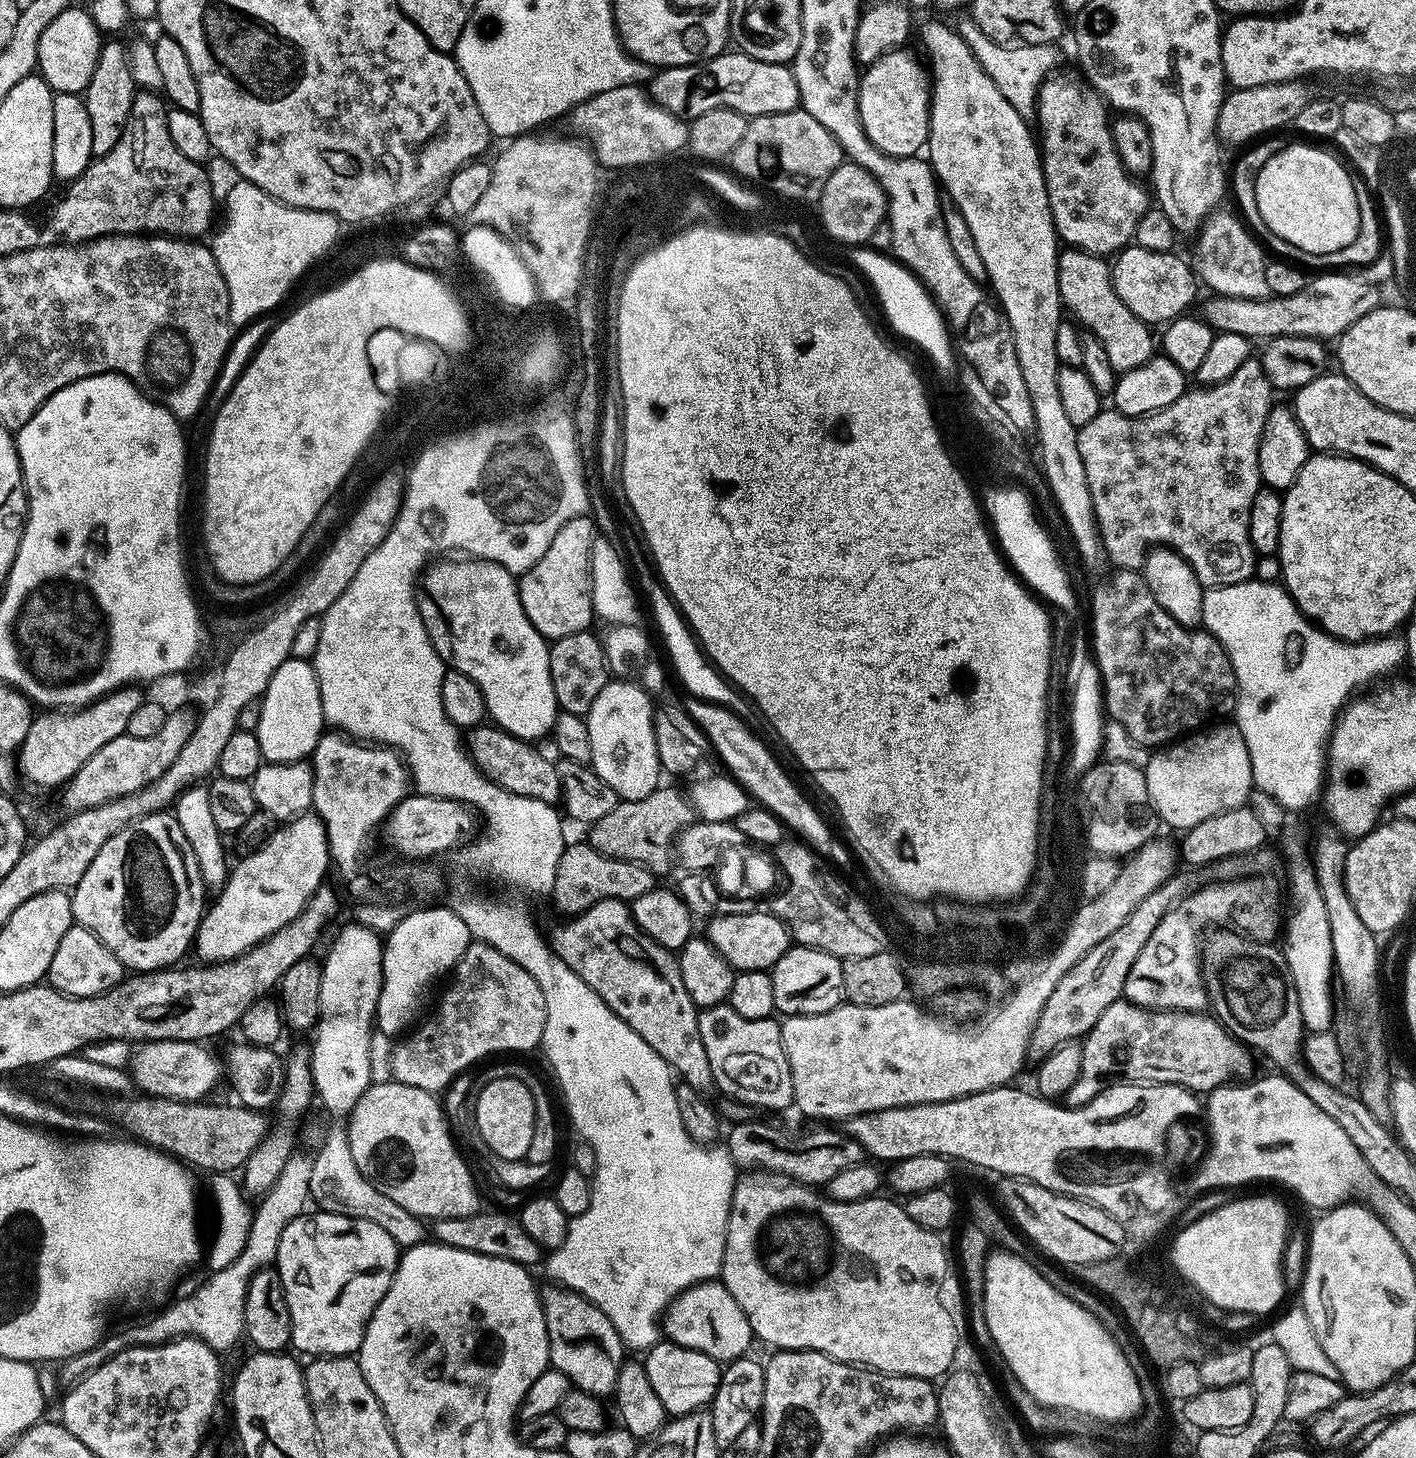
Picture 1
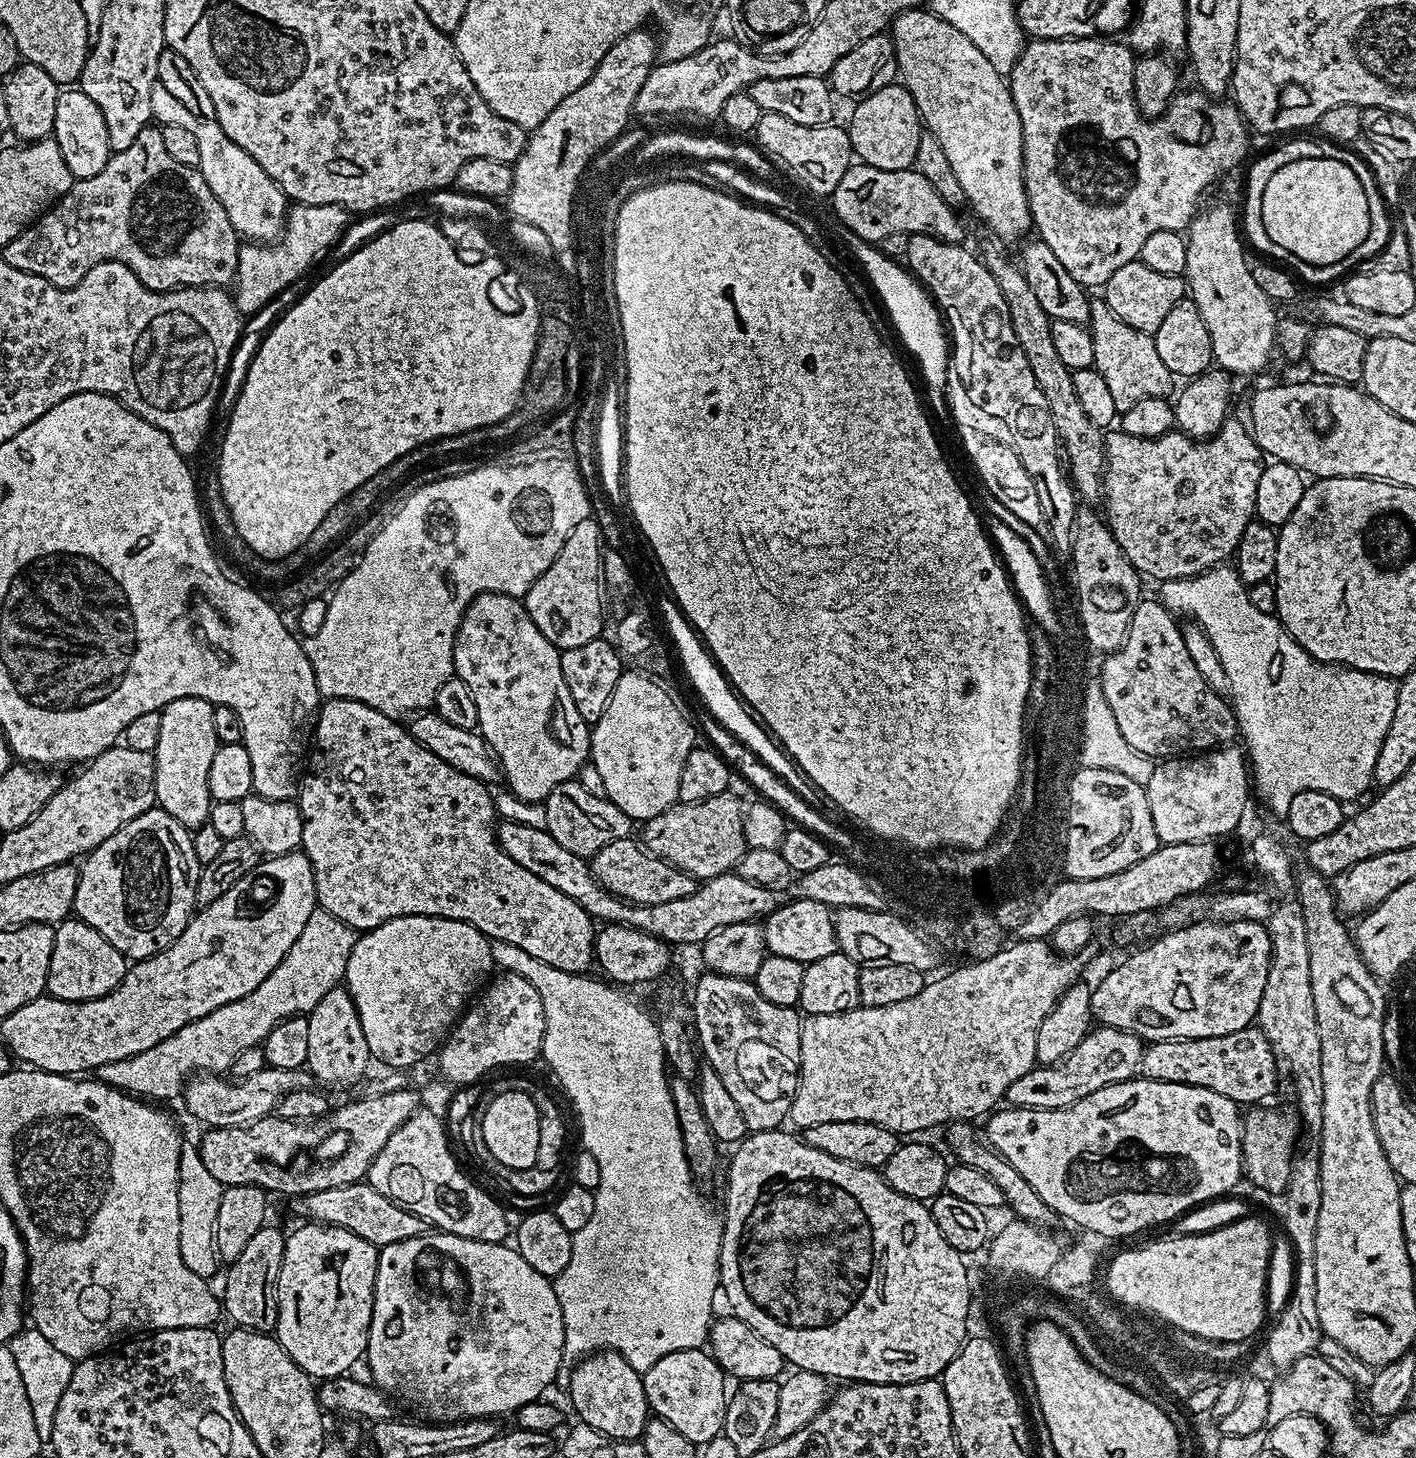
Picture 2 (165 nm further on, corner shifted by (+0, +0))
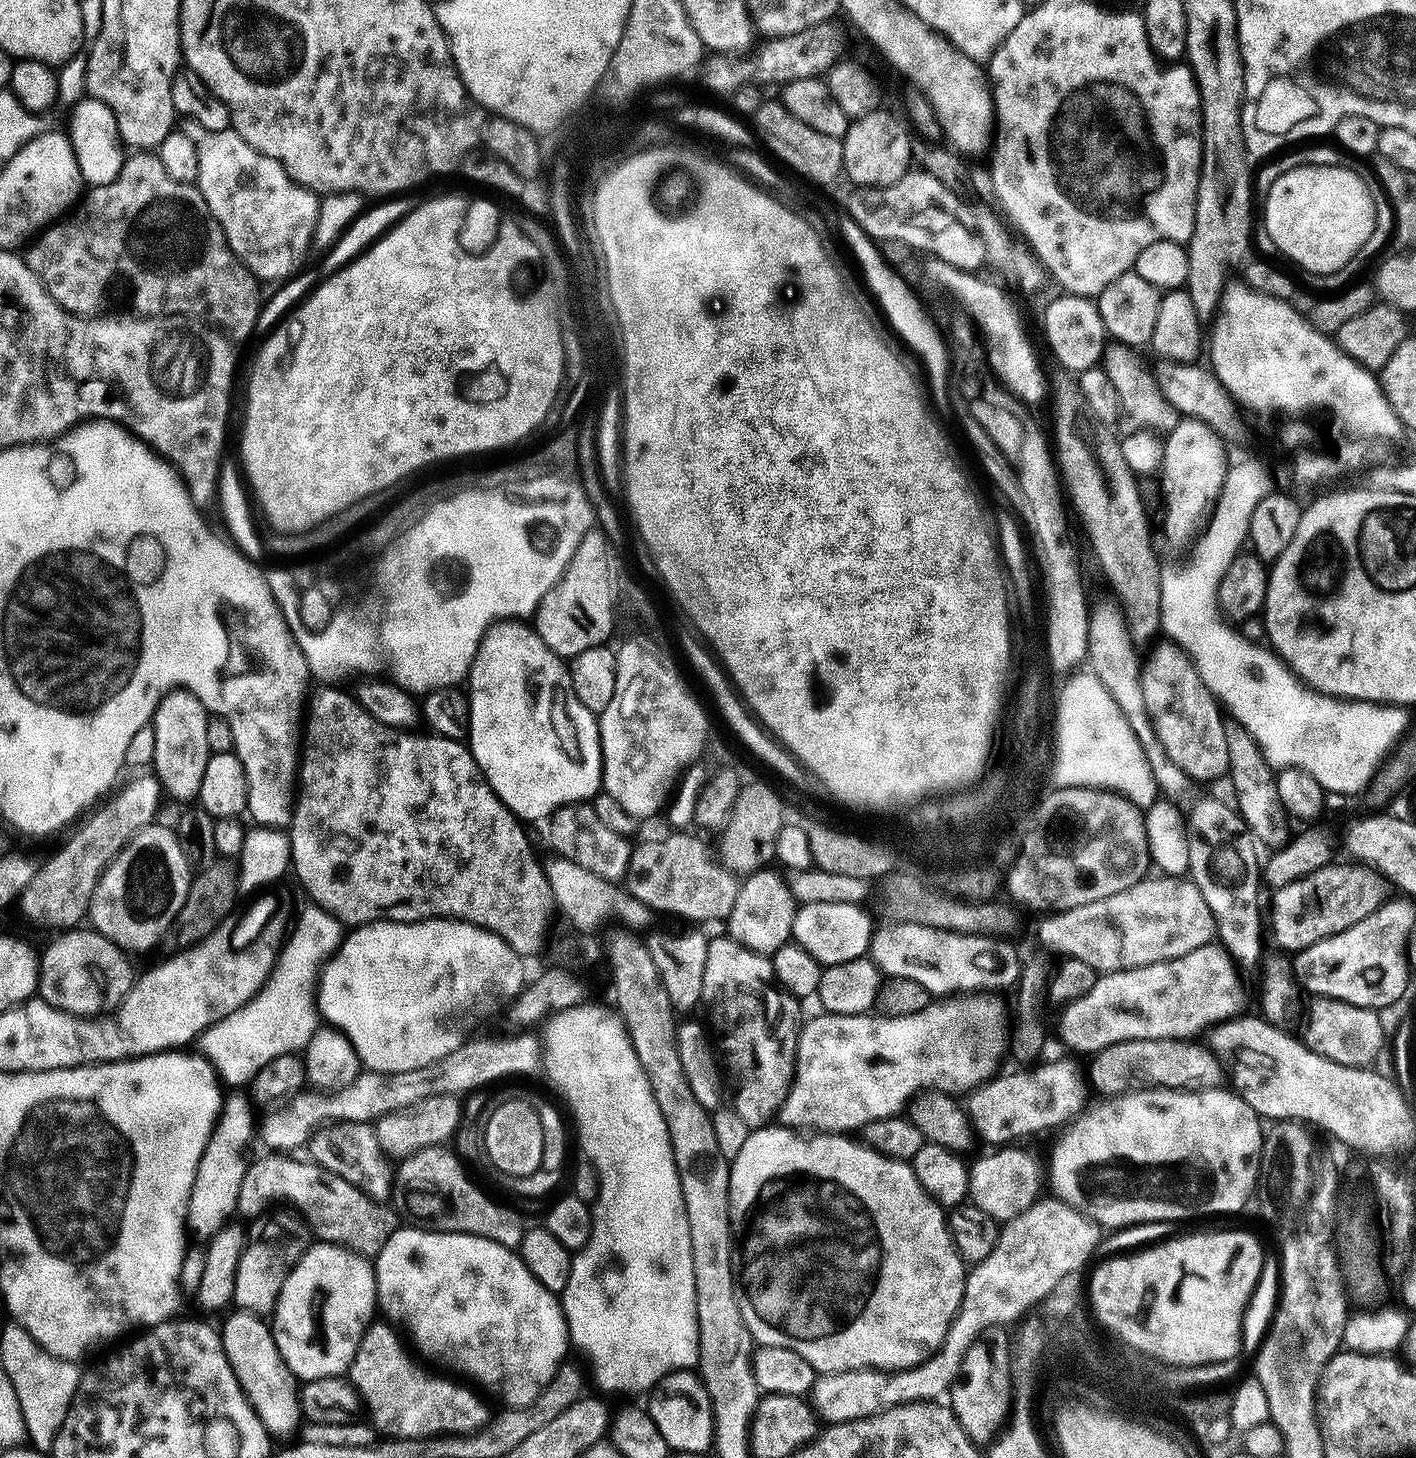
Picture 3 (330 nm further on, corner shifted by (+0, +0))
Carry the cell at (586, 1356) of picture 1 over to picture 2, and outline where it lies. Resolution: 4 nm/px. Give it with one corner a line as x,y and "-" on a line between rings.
601,1350
576,1361
568,1380
568,1396
576,1407
579,1423
592,1427
610,1439
639,1441
650,1418
644,1378
622,1358
620,1352

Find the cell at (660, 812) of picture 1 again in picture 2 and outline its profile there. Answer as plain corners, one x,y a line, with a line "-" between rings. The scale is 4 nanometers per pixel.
726,791
702,802
677,802
662,814
643,821
643,847
653,856
660,856
675,868
690,874
698,882
731,873
746,851
744,808
739,798
732,795
731,791

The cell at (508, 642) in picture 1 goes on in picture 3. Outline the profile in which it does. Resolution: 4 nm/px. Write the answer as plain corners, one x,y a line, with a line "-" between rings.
501,621
491,625
484,632
480,639
478,650
472,659
472,669
468,671
466,677
466,692
468,695
468,735
467,743
470,745
470,751
473,758
476,759
476,765
482,769
488,785
498,794
498,798
513,814
521,821
540,820
551,817
557,808
564,804
578,804
588,802
601,791
602,788
602,757
600,754
600,725
597,717
574,694
574,686
570,682
568,673
568,664
537,634
535,627
528,628
524,622

